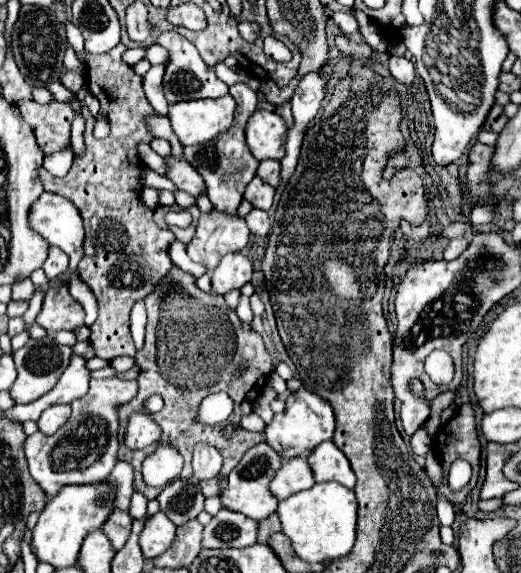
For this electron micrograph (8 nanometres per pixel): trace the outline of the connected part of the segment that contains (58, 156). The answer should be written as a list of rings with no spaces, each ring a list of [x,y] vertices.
[[[68,146],[68,148],[64,148],[62,152],[52,154],[50,158],[46,156],[46,158],[44,158],[44,168],[46,168],[52,176],[66,176],[68,170],[70,170],[70,166],[72,166],[72,160],[74,160],[74,156],[70,154],[70,146]]]

